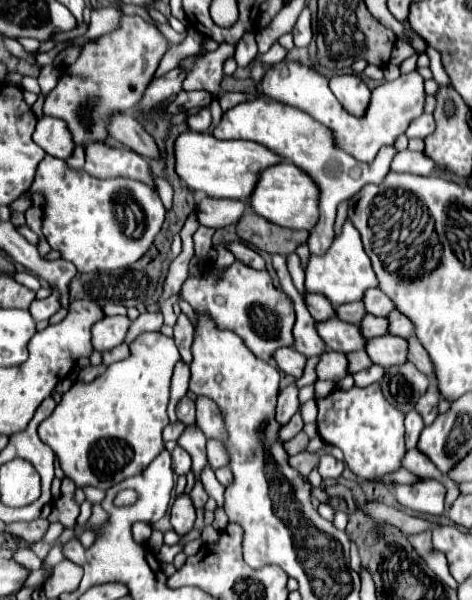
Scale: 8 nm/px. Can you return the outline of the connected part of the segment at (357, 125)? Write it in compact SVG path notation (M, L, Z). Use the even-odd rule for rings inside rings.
M281 61L271 65L265 71L263 79L257 83L257 93L309 113L315 121L331 129L333 141L339 149L347 151L349 155L365 163L373 161L381 147L393 145L397 135L405 133L407 125L423 113L423 101L425 101L423 77L417 71L411 71L401 75L397 81L383 83L377 89L373 89L367 111L361 117L355 117L347 113L343 105L335 99L335 95L329 89L329 79L319 71L315 71L313 67L301 65L299 61Z

